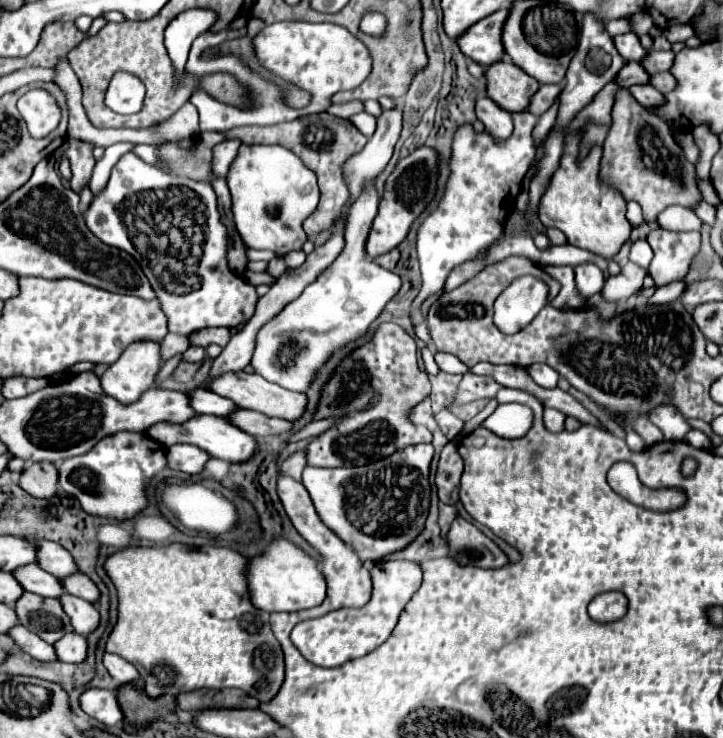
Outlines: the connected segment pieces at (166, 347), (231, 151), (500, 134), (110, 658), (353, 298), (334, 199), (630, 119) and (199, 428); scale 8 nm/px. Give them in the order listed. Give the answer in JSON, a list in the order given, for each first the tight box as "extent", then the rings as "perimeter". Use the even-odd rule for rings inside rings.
[{"extent":[160,334,190,360],"perimeter":[[[166,334],[160,340],[160,356],[162,360],[170,360],[176,354],[184,354],[188,350],[190,342],[186,336],[174,336],[174,334]]]},{"extent":[212,140,240,178],"perimeter":[[[230,140],[230,142],[222,142],[214,148],[214,156],[212,156],[212,170],[214,170],[214,178],[226,176],[228,174],[228,166],[232,164],[232,160],[236,158],[236,150],[238,150],[240,142],[238,140]]]},{"extent":[476,96,514,140],"perimeter":[[[488,96],[478,98],[476,102],[476,116],[484,124],[486,132],[494,140],[504,140],[510,138],[514,126],[512,126],[512,114],[502,110],[498,104],[494,104]]]},{"extent":[104,654,140,686],"perimeter":[[[104,654],[104,666],[106,666],[106,670],[110,672],[110,676],[114,678],[114,682],[118,684],[118,686],[124,686],[124,684],[128,684],[128,682],[134,682],[134,680],[138,680],[140,678],[140,674],[138,674],[138,670],[130,664],[130,662],[126,662],[124,658],[120,658],[120,656],[116,656],[116,654]]]},{"extent":[252,186,402,392],"perimeter":[[[370,186],[364,190],[362,198],[358,198],[350,208],[344,234],[346,244],[338,258],[316,278],[316,282],[312,282],[312,286],[306,286],[306,290],[294,302],[286,304],[270,322],[266,322],[266,326],[262,326],[262,330],[258,330],[256,348],[252,356],[252,368],[256,374],[266,378],[268,382],[280,384],[286,390],[306,392],[314,384],[320,368],[334,356],[334,352],[366,336],[370,324],[384,312],[386,304],[398,294],[402,286],[400,276],[396,276],[390,270],[384,270],[382,266],[372,262],[370,256],[366,254],[366,238],[370,232],[370,224],[376,218],[376,212],[378,212],[378,192],[376,186]]]},{"extent":[226,112,368,236],"perimeter":[[[328,112],[322,114],[308,114],[302,118],[296,118],[292,122],[284,124],[274,124],[274,126],[242,126],[242,128],[232,128],[226,134],[226,140],[238,138],[242,144],[280,144],[288,150],[292,150],[306,168],[310,168],[318,176],[318,186],[320,186],[320,204],[318,208],[306,218],[304,230],[308,236],[318,234],[320,230],[330,230],[332,222],[340,216],[342,206],[348,200],[348,188],[342,178],[340,164],[354,152],[360,152],[368,138],[348,120],[348,118],[336,118]]]},{"extent":[600,88,702,222],"perimeter":[[[620,88],[616,94],[612,124],[602,150],[600,180],[616,188],[626,202],[638,202],[646,222],[656,220],[656,216],[672,204],[698,208],[702,202],[696,166],[686,162],[682,148],[674,142],[670,126],[666,126],[666,122],[662,122],[662,118],[658,118],[654,112],[638,104],[628,88]]]},{"extent":[146,414,260,462],"perimeter":[[[200,414],[200,416],[196,416],[196,418],[192,418],[190,422],[184,422],[184,424],[154,424],[146,434],[150,438],[154,438],[156,442],[164,444],[164,446],[192,444],[192,446],[198,446],[198,448],[206,450],[212,458],[220,458],[220,460],[228,460],[228,462],[244,462],[244,460],[250,460],[260,450],[254,436],[250,436],[244,430],[236,428],[226,418],[206,416],[206,414]]]}]

